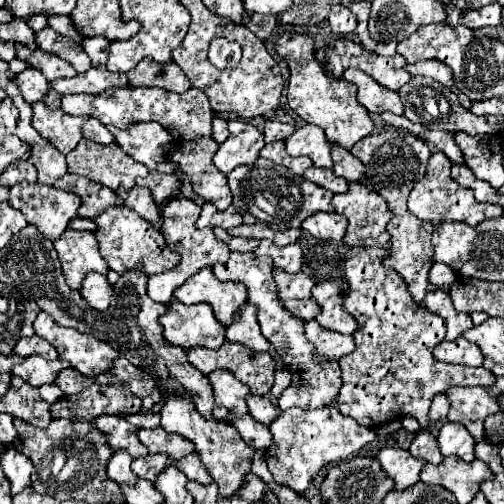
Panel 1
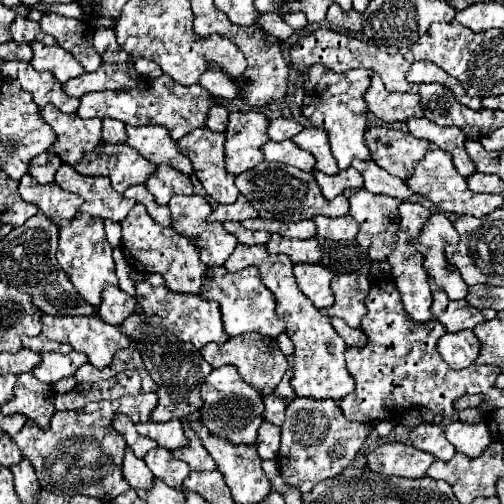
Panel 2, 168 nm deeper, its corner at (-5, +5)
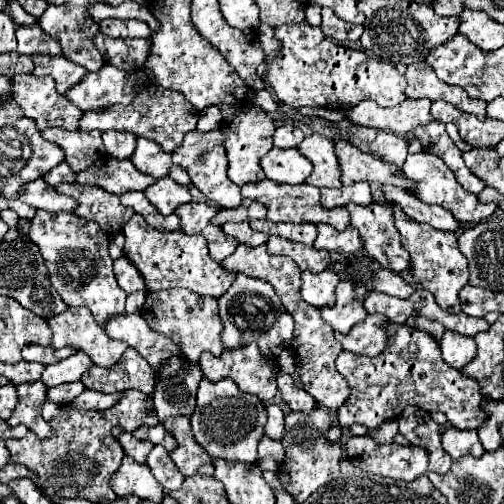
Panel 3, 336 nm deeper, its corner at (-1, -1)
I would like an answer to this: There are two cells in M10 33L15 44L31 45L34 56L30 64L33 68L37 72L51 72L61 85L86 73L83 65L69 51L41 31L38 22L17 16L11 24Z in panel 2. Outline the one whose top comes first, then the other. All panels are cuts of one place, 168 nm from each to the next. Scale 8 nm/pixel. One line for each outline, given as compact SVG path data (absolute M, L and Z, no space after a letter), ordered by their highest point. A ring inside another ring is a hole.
M17 16L15 21L10 27L11 37L15 44L28 44L41 42L46 45L56 45L55 39L52 39L50 35L45 34L41 31L38 22L33 22L29 18L23 16Z
M41 42L30 45L34 55L30 61L33 68L37 72L51 72L61 85L86 73L83 65L62 46L58 46L58 44L46 45Z

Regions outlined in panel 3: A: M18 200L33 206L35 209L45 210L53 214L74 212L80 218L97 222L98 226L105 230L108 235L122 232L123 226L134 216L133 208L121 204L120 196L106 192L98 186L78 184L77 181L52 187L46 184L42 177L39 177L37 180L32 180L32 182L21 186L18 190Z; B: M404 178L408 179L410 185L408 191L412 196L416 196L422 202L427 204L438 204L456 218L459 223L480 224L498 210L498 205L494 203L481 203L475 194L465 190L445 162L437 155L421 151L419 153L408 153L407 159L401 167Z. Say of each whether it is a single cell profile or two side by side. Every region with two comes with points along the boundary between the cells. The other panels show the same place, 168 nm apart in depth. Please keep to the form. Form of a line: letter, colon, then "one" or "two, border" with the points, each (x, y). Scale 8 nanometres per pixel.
A: two, border (54, 186), (58, 192), (72, 197), (77, 202), (74, 211)
B: one

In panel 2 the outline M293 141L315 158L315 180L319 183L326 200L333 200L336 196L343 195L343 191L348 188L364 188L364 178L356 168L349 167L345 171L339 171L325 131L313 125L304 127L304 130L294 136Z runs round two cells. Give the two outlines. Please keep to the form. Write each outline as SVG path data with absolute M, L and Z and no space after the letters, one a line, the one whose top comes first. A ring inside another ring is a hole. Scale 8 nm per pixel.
M313 125L304 127L304 130L294 136L293 141L315 158L314 171L324 172L326 175L338 174L337 160L331 152L329 138L325 131Z
M352 167L345 171L339 171L336 175L326 175L324 172L314 171L314 176L326 200L333 200L336 196L343 195L343 191L348 188L364 188L364 178L356 168Z

